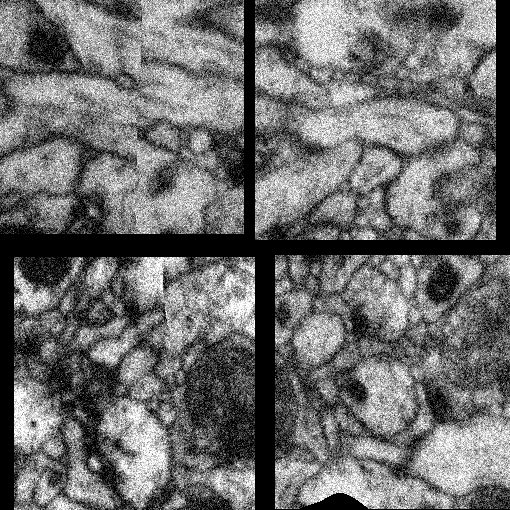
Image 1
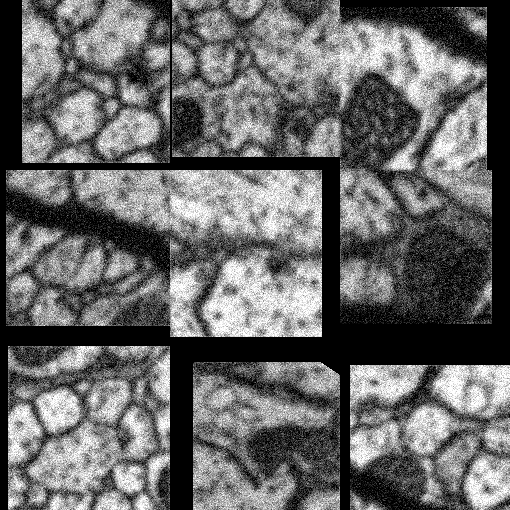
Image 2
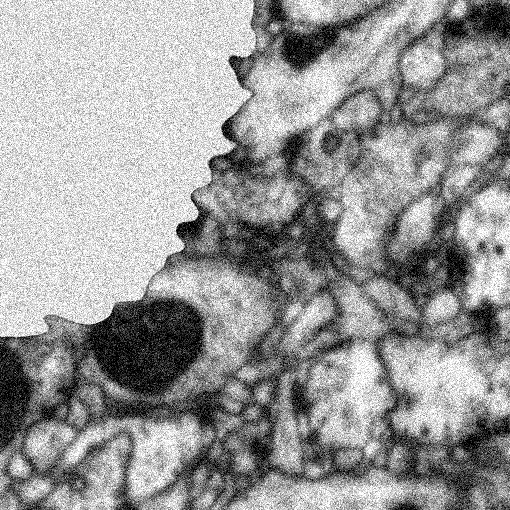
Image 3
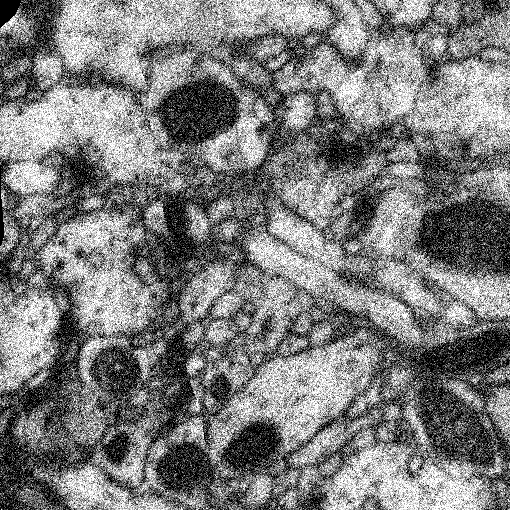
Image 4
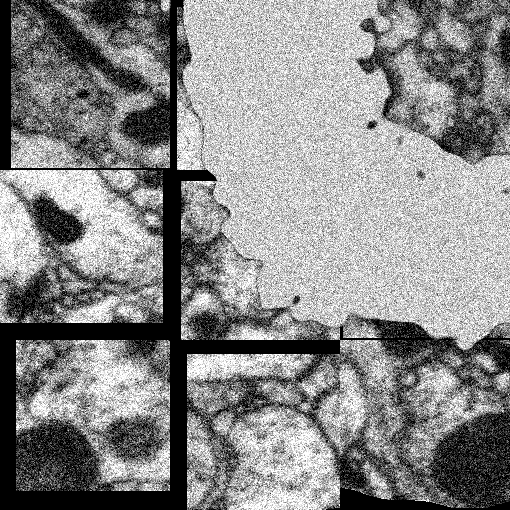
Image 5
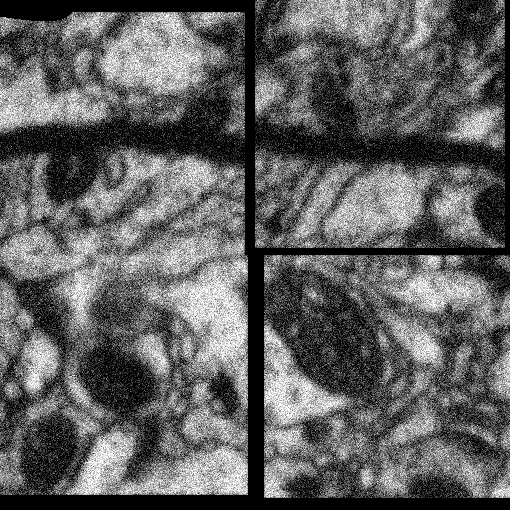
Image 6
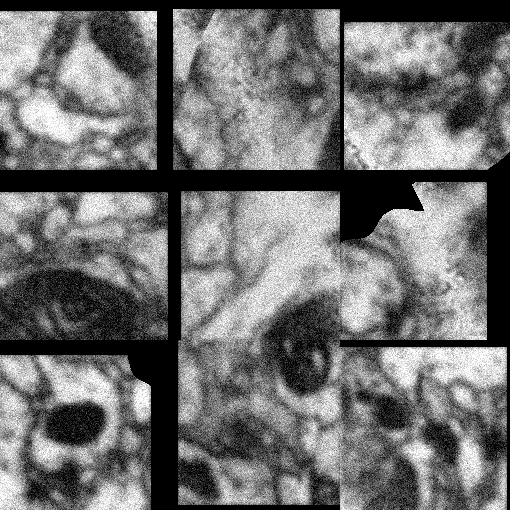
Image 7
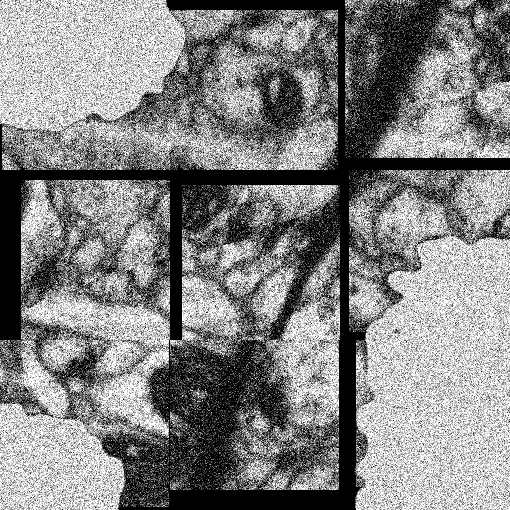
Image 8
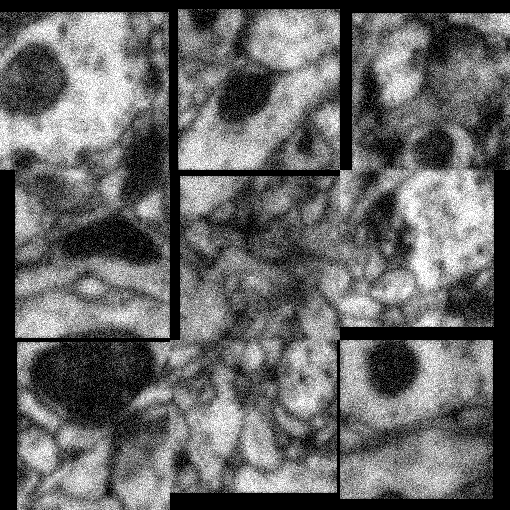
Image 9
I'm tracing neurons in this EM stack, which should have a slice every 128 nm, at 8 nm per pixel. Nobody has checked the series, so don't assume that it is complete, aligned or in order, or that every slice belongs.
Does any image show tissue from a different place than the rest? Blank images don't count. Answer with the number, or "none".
2

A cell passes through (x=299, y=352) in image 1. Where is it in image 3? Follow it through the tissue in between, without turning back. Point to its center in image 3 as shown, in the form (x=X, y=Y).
(x=356, y=114)

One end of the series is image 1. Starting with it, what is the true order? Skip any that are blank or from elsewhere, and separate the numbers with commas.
1, 8, 7, 6, 5, 3, 9, 4

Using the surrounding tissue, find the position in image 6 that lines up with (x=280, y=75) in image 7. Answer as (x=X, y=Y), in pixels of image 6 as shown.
(x=279, y=201)

